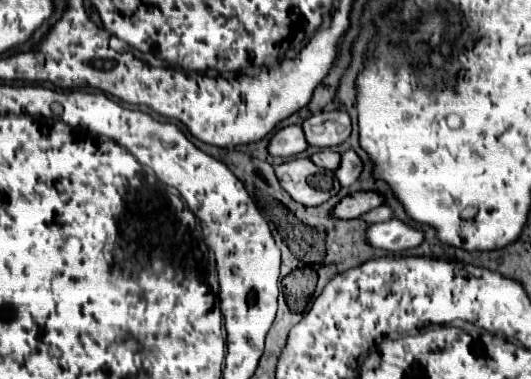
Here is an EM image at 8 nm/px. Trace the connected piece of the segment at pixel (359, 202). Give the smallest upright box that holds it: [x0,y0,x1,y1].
[333,192,385,220]

